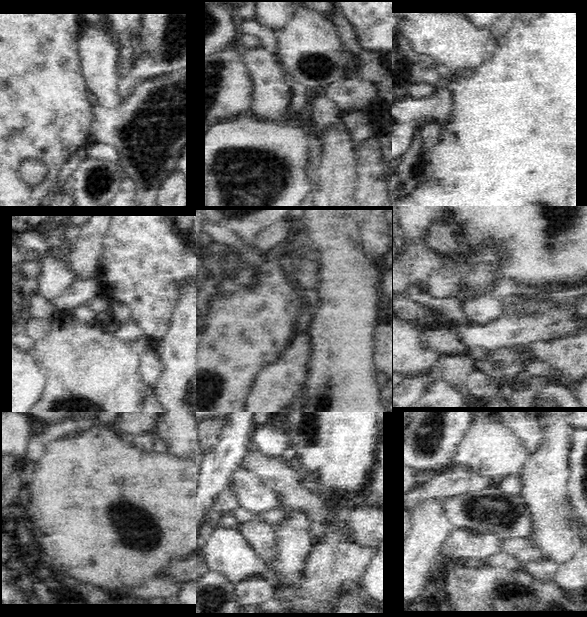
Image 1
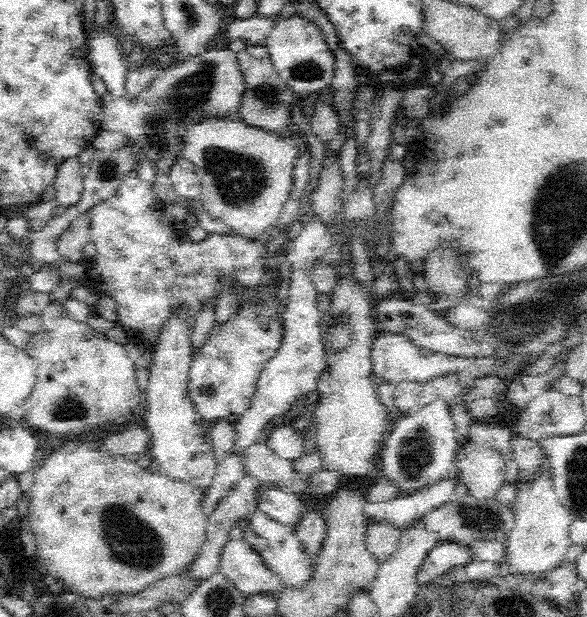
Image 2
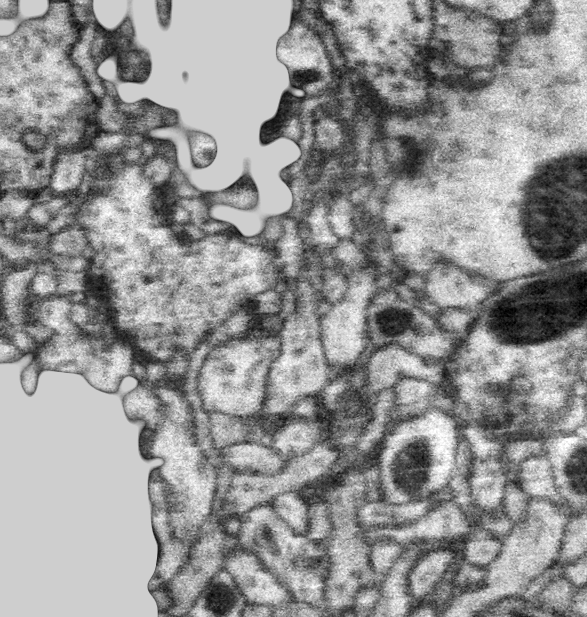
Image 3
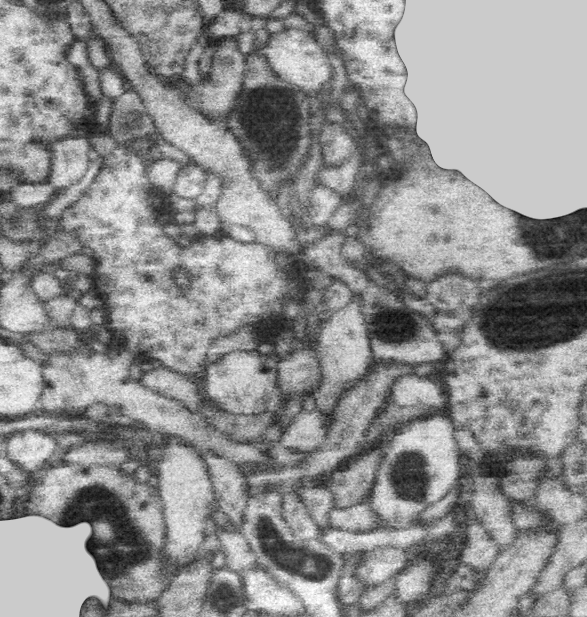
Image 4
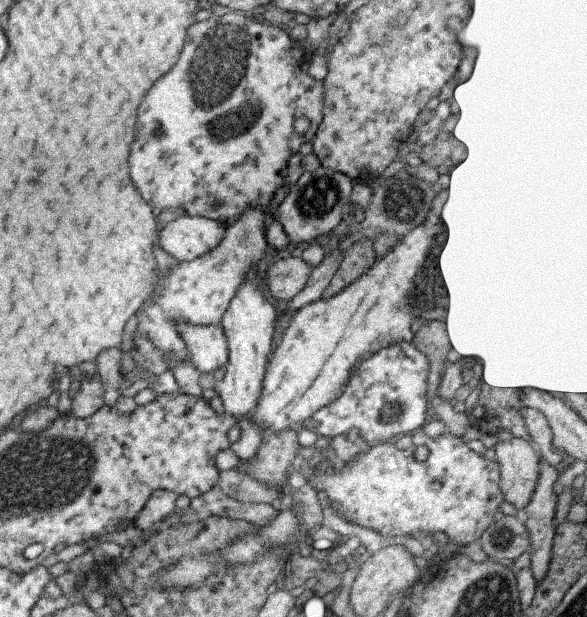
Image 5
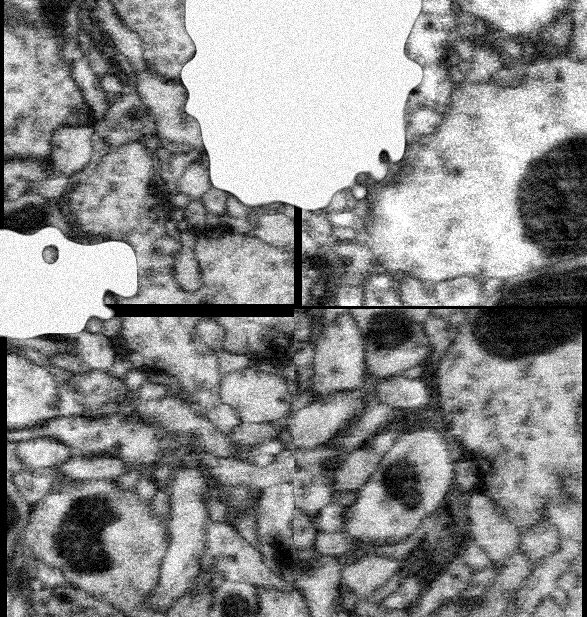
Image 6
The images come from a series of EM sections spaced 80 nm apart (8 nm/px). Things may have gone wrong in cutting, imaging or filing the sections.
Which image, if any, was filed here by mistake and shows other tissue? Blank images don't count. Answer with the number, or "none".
5

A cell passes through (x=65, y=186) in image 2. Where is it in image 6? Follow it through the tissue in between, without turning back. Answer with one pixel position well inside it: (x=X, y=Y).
(x=72, y=148)

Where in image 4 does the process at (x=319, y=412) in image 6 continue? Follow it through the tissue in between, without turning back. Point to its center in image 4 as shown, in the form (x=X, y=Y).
(x=309, y=429)

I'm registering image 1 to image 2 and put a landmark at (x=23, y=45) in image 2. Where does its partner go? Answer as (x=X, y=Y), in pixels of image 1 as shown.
(x=13, y=58)

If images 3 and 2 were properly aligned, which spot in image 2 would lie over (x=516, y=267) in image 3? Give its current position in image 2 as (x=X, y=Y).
(x=516, y=267)

